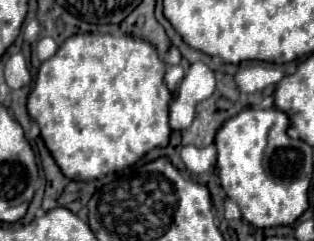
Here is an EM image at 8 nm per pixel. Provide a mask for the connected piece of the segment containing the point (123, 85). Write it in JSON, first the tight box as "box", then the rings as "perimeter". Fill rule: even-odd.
{"box":[27,25,171,181],"perimeter":[[[100,25],[93,33],[65,39],[55,57],[41,63],[33,89],[27,97],[27,111],[37,121],[41,137],[65,177],[77,181],[97,179],[121,171],[139,161],[147,151],[169,143],[169,101],[171,93],[163,83],[165,63],[147,41],[115,35],[115,26]]]}

